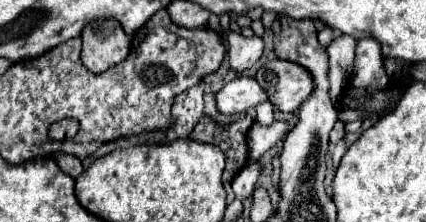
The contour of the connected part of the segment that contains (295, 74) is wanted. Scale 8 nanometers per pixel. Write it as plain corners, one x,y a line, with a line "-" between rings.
272,59
268,65
262,65
256,73
256,81
262,83
270,103
284,113
294,113
300,103
310,97
314,87
304,67
282,59

